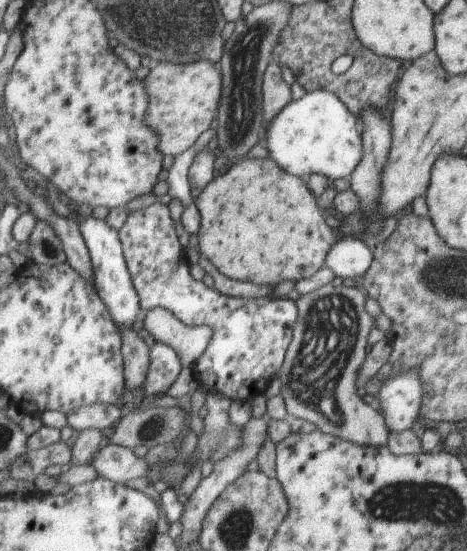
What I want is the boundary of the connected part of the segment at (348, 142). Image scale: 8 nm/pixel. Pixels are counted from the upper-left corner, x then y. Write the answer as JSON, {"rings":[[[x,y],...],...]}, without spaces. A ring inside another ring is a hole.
{"rings":[[[317,89],[292,100],[268,122],[262,143],[271,157],[289,174],[321,174],[331,184],[333,180],[347,179],[364,157],[364,124],[327,90]]]}

